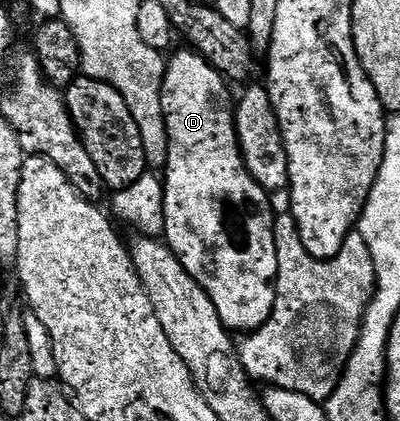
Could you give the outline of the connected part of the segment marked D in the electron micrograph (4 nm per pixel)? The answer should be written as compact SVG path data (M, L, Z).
M175 50L169 56L166 64L166 76L162 82L162 111L166 114L166 128L168 129L168 157L164 168L166 189L164 193L164 225L166 226L164 242L170 248L171 253L180 261L180 265L184 265L188 274L202 286L204 293L208 293L212 305L216 305L216 313L224 326L234 333L237 331L253 333L265 325L274 308L274 280L278 277L278 258L276 257L276 241L274 240L276 211L270 208L271 196L248 173L242 160L242 150L238 144L238 134L234 124L236 103L233 98L230 100L229 89L231 90L231 88L228 86L227 80L223 79L220 72L205 57L199 55L197 50L185 50Z

